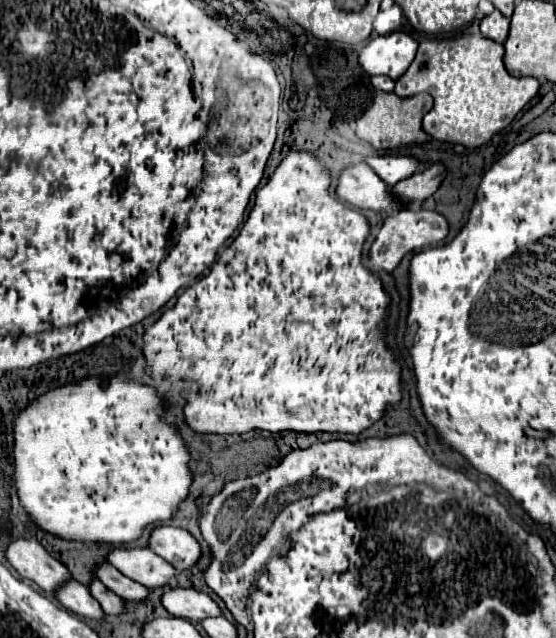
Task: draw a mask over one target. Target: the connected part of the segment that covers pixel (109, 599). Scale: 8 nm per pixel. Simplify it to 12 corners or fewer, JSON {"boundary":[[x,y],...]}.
{"boundary":[[92,579],[90,593],[106,615],[120,615],[126,603],[98,579]]}

